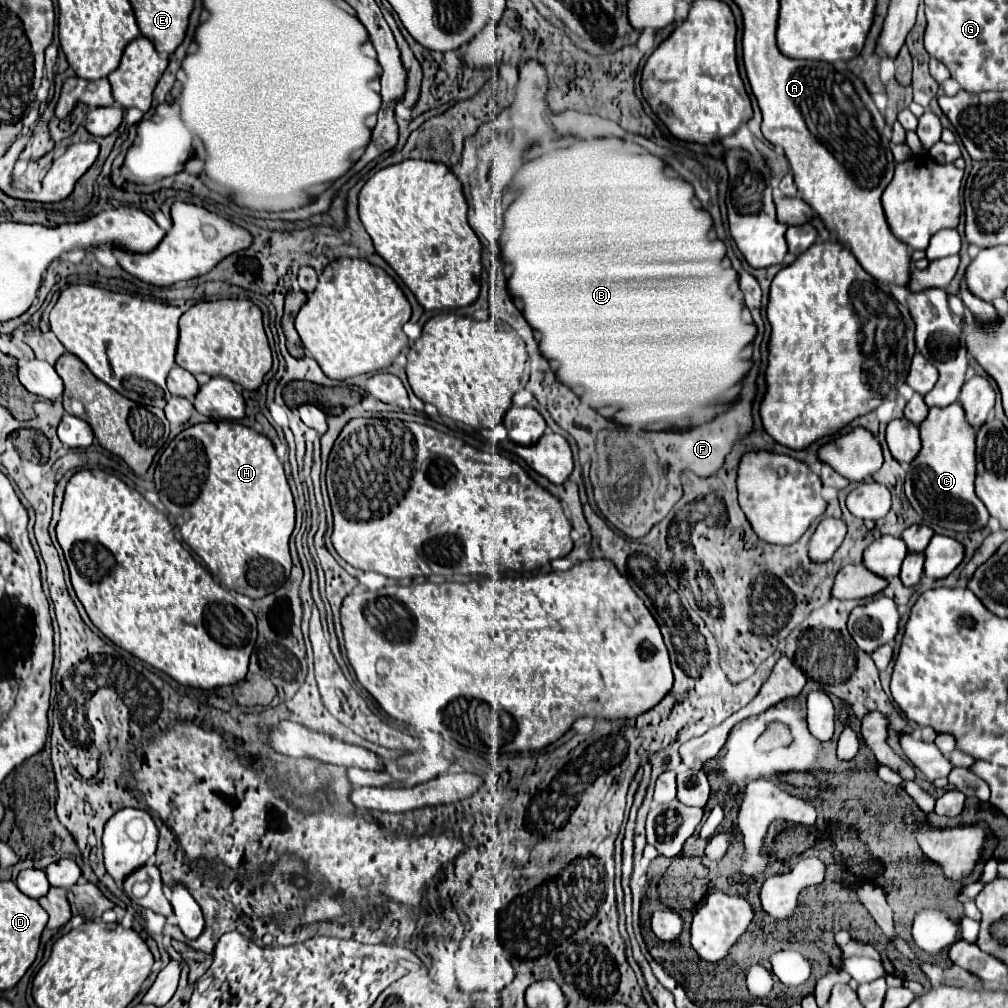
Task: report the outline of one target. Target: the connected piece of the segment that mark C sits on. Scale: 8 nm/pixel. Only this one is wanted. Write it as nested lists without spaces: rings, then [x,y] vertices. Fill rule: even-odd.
[[[954,401],[948,407],[930,407],[926,419],[920,425],[920,437],[922,449],[914,463],[908,465],[904,483],[908,501],[916,513],[922,515],[924,523],[940,525],[952,531],[972,531],[986,527],[988,511],[974,493],[976,431],[970,427],[970,423],[966,423],[960,401]]]

